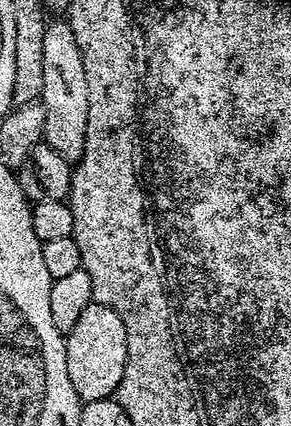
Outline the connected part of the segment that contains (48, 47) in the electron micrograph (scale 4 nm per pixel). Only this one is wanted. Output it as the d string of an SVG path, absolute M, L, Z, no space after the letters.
M58 17L47 22L44 33L44 81L40 102L44 113L42 139L67 161L78 161L86 140L88 125L88 81L84 77L84 61L76 45L69 22Z

